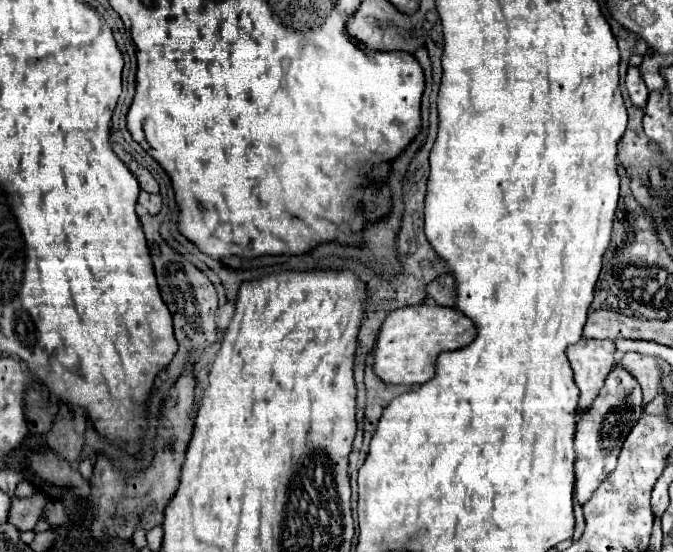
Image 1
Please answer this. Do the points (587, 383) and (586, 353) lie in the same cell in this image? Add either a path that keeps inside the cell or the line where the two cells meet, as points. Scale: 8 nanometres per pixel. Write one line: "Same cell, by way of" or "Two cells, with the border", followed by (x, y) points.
Same cell, by way of (586, 383)

